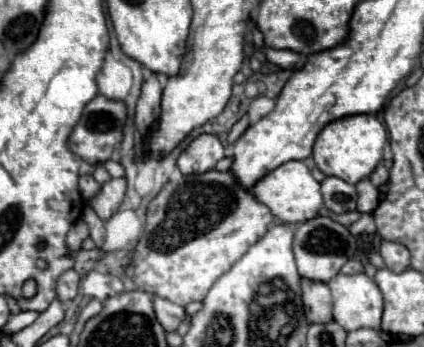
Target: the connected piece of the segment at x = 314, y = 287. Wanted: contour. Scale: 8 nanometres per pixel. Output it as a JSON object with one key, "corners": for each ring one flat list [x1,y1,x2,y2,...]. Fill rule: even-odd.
{"corners":[[302,279,302,301,308,323,332,321,332,295,326,283]]}

